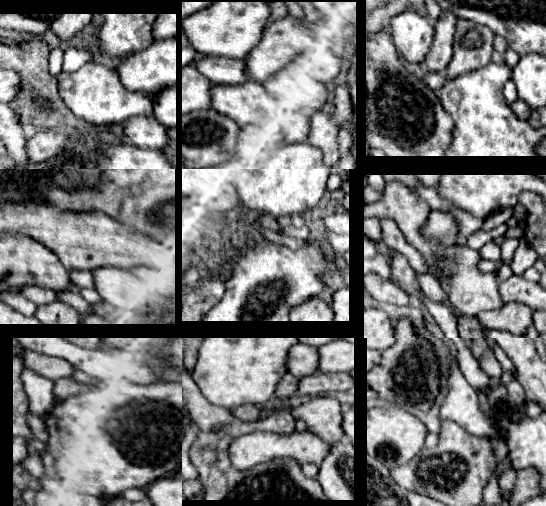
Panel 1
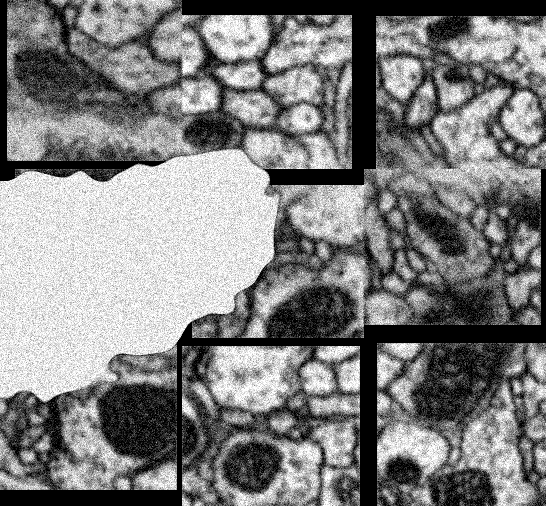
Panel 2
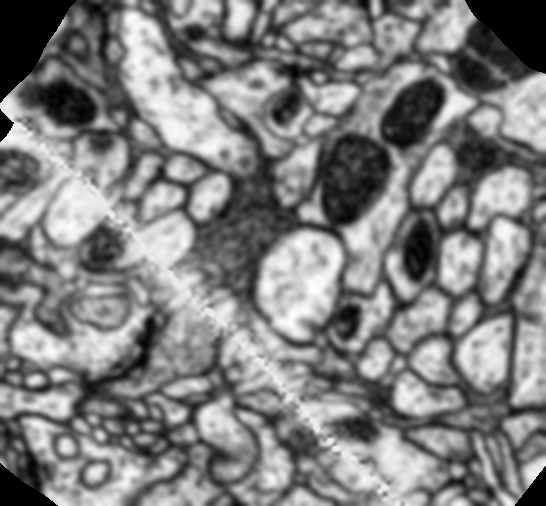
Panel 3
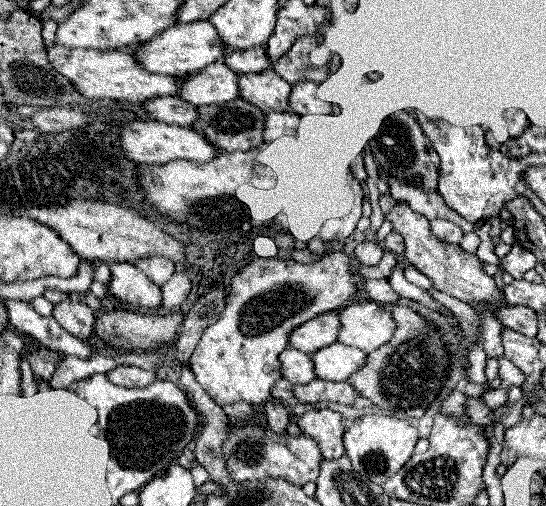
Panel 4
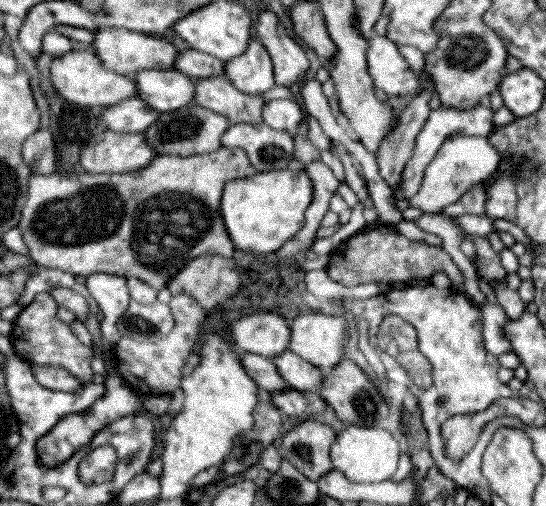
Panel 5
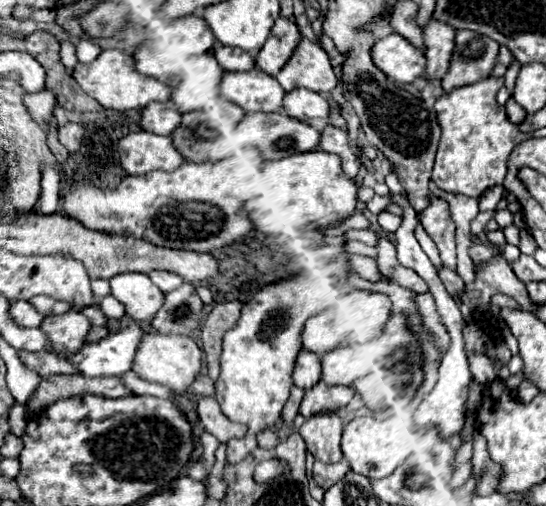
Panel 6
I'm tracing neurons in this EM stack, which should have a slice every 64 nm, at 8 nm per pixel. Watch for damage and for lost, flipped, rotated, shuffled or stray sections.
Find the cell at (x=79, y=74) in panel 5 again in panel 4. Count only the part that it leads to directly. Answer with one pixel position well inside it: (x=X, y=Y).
(x=105, y=76)

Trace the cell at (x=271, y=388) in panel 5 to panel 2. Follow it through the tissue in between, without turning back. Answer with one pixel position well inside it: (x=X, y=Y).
(x=318, y=379)

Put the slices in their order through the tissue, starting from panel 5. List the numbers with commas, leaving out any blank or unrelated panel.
5, 3, 6, 1, 4, 2

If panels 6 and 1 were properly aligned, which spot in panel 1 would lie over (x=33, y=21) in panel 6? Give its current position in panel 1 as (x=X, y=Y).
(x=24, y=36)

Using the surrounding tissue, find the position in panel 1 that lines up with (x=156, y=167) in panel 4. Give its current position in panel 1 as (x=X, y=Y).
(x=133, y=169)

